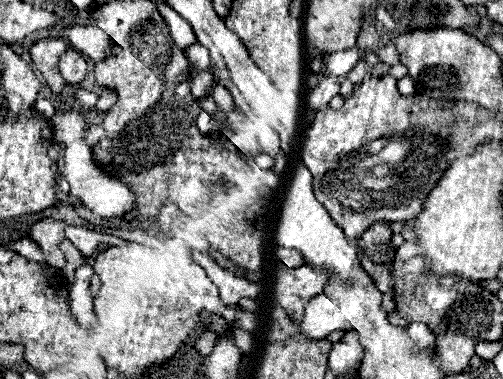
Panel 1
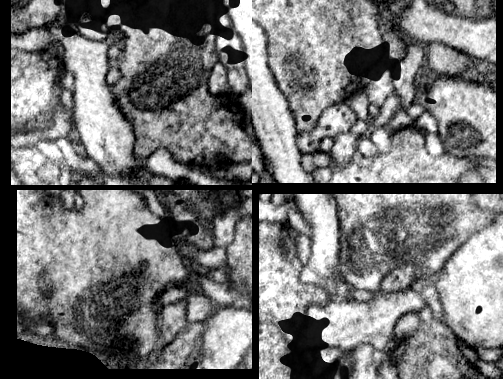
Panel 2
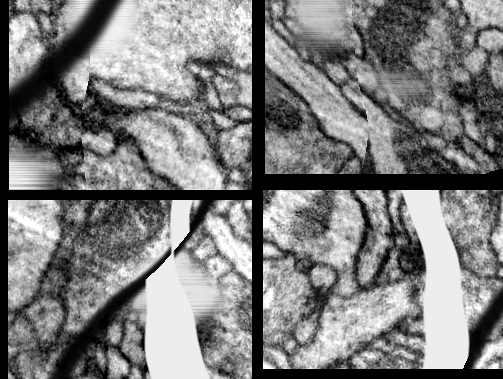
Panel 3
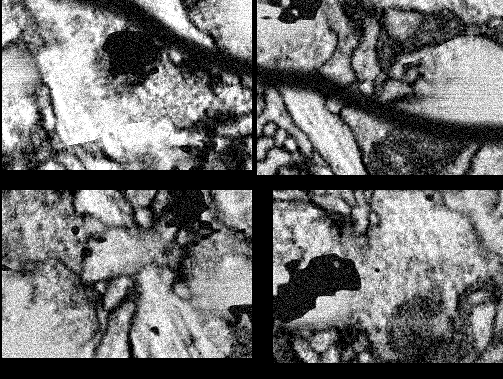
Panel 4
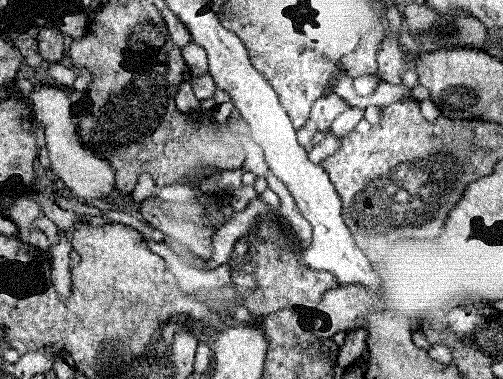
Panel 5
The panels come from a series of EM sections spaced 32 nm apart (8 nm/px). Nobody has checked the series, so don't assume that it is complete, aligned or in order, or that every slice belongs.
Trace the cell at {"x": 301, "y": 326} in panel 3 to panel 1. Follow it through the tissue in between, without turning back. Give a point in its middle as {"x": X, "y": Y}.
{"x": 488, "y": 211}

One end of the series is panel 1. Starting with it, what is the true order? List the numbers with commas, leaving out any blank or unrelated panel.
1, 5, 4, 2, 3

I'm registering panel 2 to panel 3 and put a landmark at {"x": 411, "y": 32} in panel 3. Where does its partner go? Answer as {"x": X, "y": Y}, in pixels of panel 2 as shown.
{"x": 163, "y": 65}

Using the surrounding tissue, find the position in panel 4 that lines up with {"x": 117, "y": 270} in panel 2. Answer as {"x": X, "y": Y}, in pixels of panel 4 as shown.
{"x": 421, "y": 278}

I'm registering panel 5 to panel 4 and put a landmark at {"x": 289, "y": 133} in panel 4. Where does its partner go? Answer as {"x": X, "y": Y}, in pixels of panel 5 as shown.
{"x": 268, "y": 183}

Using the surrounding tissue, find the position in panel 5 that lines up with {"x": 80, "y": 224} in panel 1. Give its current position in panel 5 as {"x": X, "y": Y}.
{"x": 59, "y": 202}

